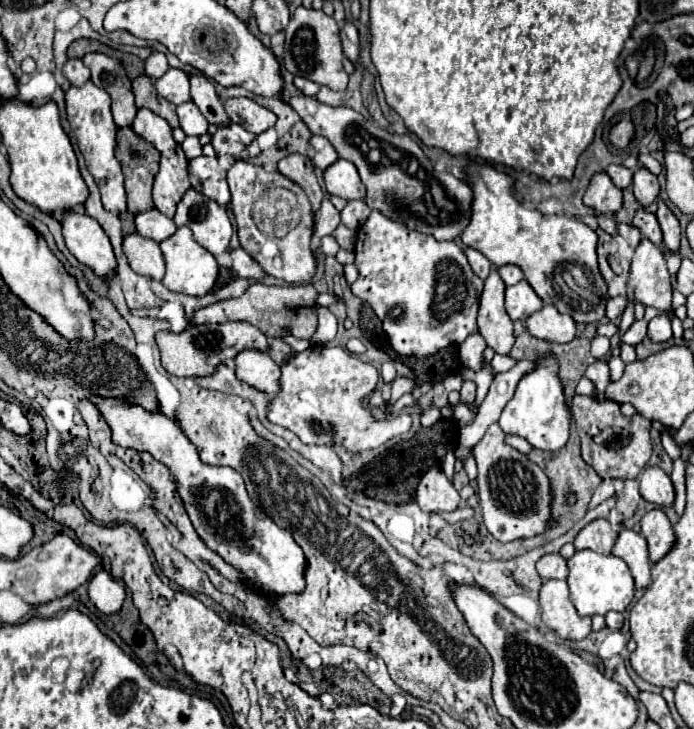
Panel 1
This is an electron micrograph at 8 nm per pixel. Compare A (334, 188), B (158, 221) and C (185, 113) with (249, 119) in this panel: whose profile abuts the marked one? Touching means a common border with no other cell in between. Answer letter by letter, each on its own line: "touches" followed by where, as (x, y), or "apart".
A: apart
B: apart
C: apart

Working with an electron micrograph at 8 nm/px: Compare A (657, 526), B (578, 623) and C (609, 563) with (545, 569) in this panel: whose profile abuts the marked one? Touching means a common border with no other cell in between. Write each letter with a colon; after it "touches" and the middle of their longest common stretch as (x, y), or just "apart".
A: apart
B: touches (554, 578)
C: touches (568, 570)

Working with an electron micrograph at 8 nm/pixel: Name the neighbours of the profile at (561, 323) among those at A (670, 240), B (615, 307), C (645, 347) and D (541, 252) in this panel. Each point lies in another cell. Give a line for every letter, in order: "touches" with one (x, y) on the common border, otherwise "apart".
A: apart
B: apart
C: apart
D: touches (561, 312)

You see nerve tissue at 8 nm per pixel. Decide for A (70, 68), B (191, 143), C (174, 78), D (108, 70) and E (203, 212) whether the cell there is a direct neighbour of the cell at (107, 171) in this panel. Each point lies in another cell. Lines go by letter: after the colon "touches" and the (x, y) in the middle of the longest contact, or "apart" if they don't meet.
A: touches (80, 85)
B: apart
C: apart
D: touches (110, 99)
E: apart

